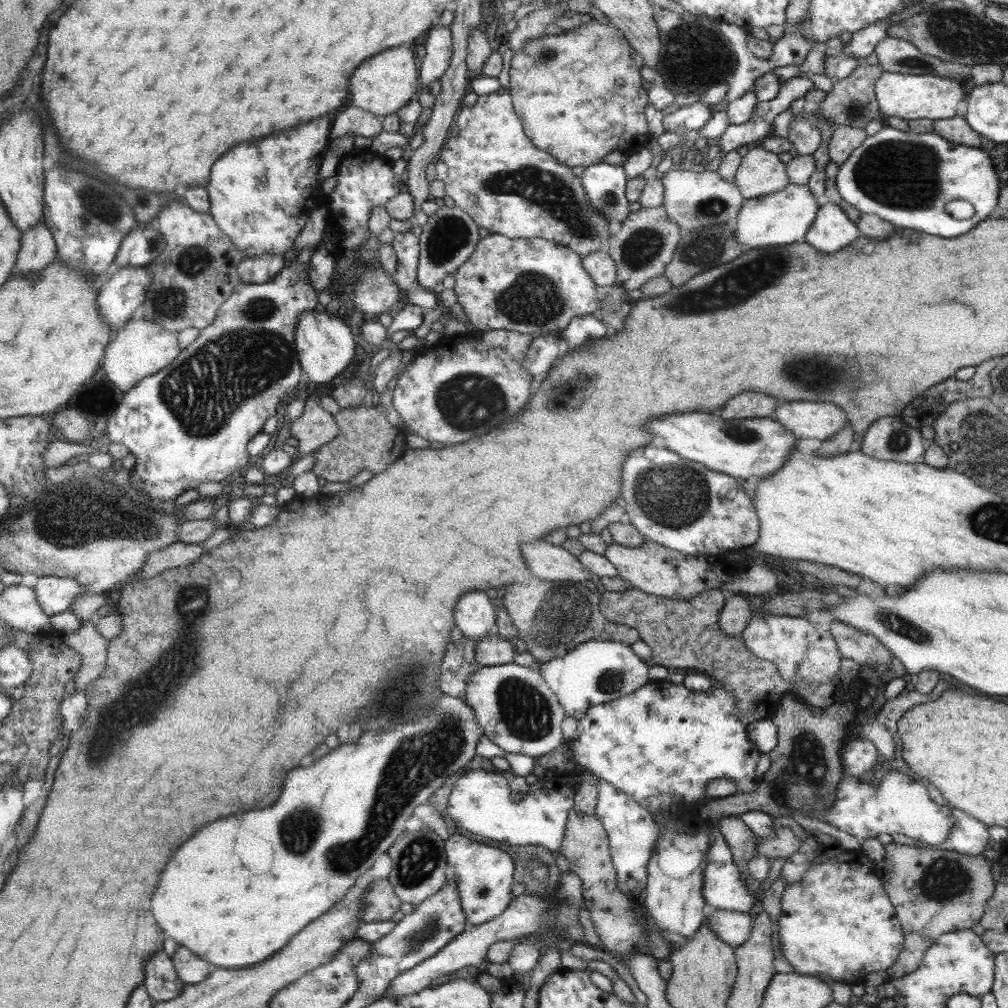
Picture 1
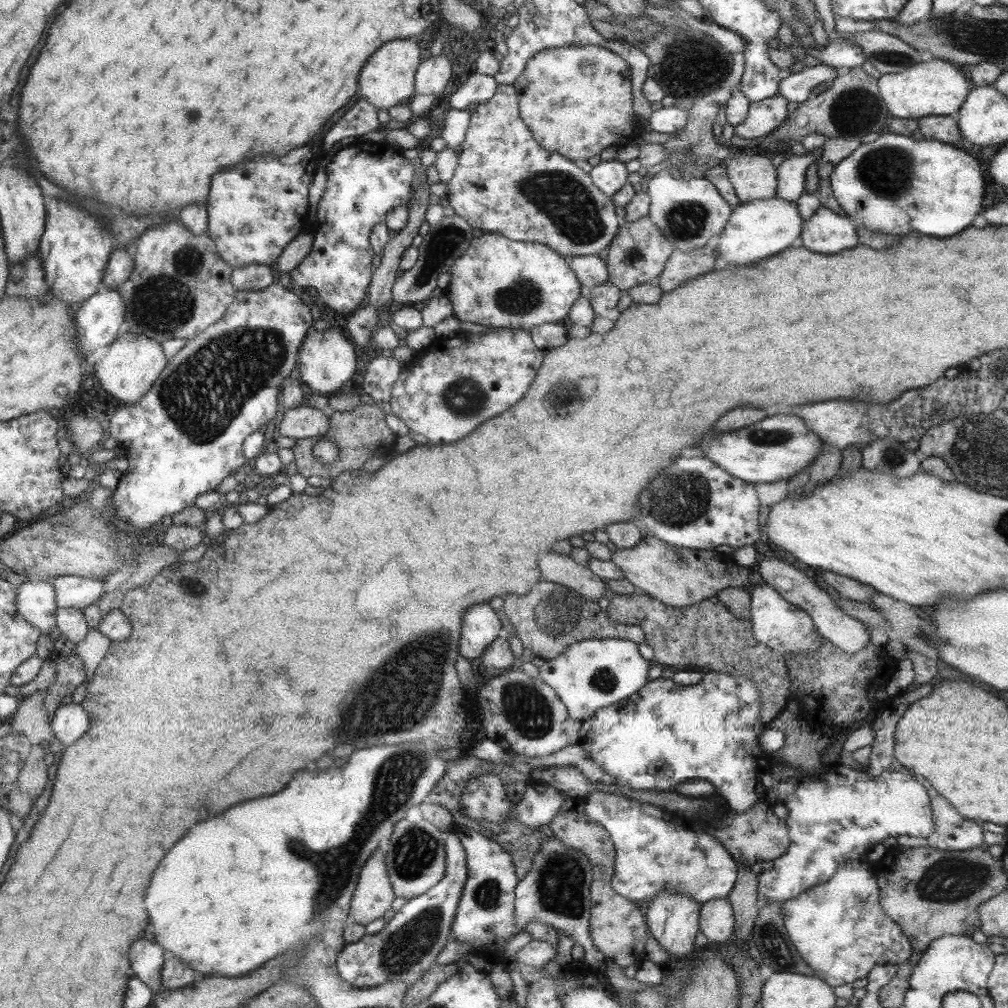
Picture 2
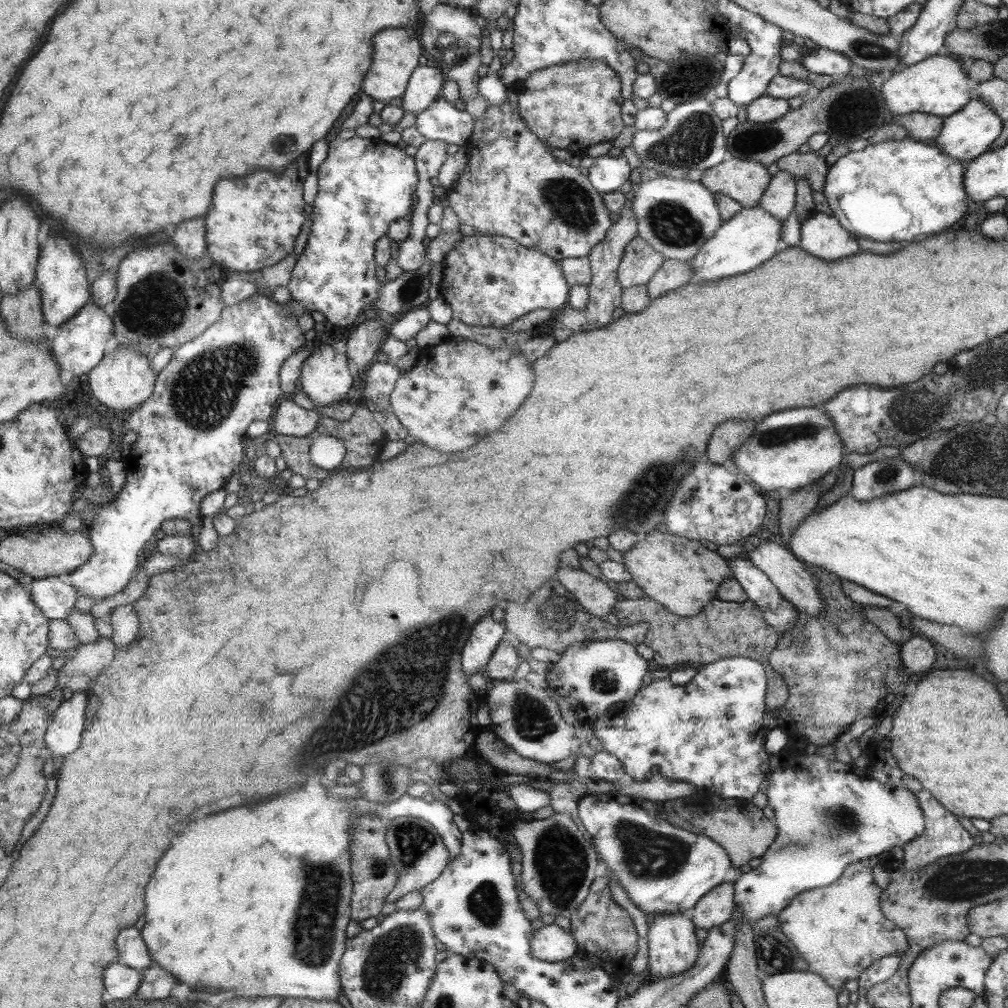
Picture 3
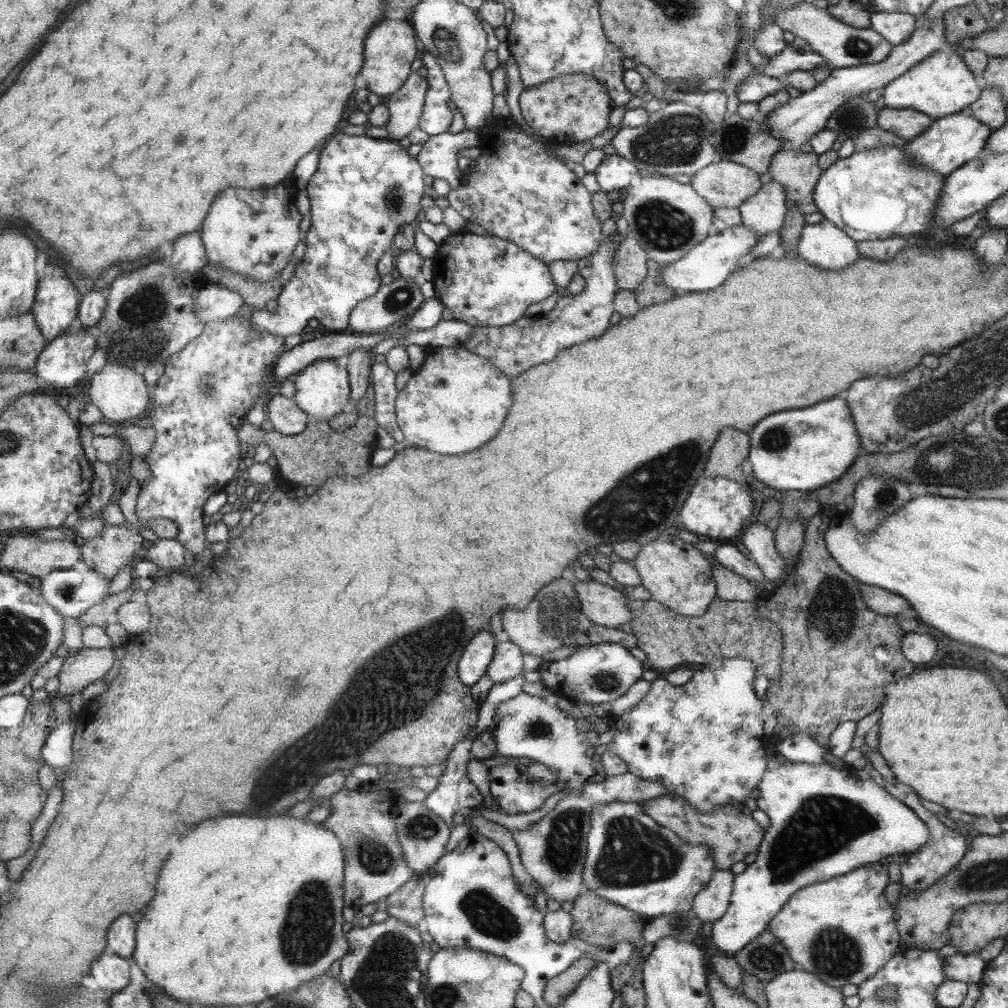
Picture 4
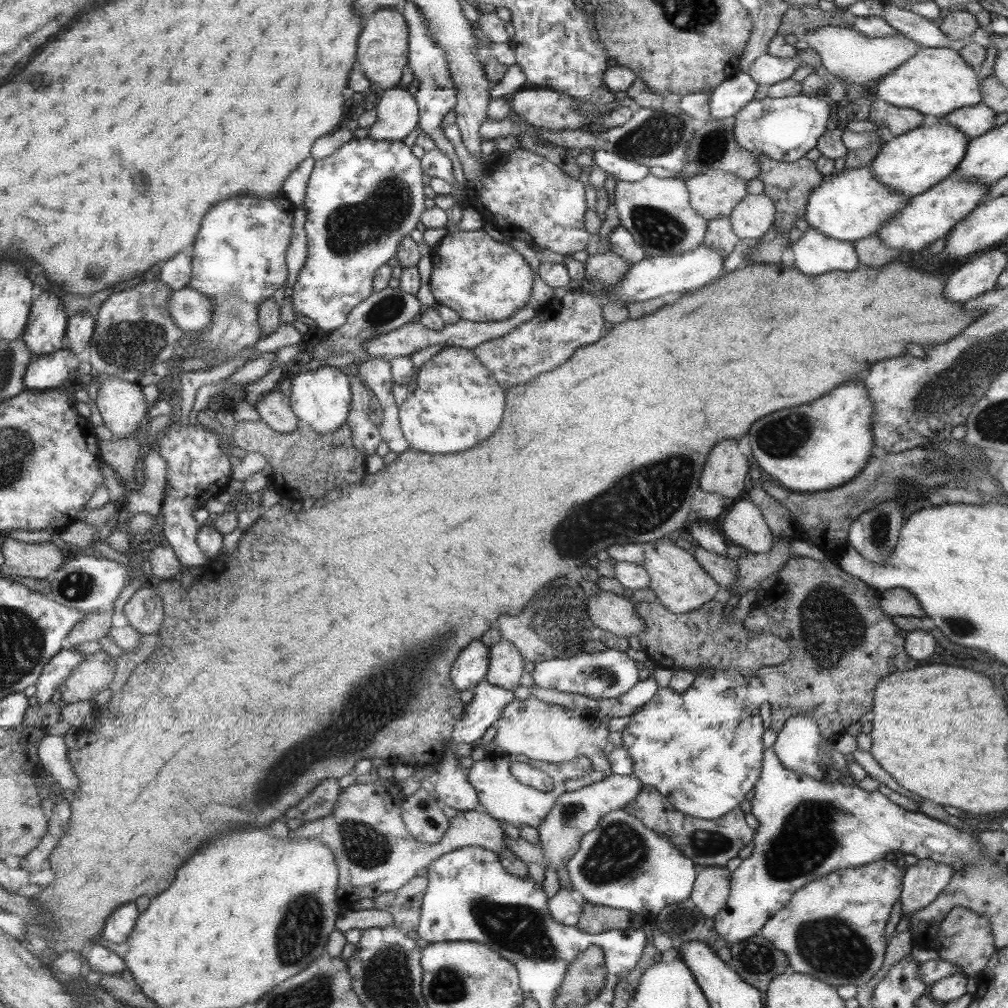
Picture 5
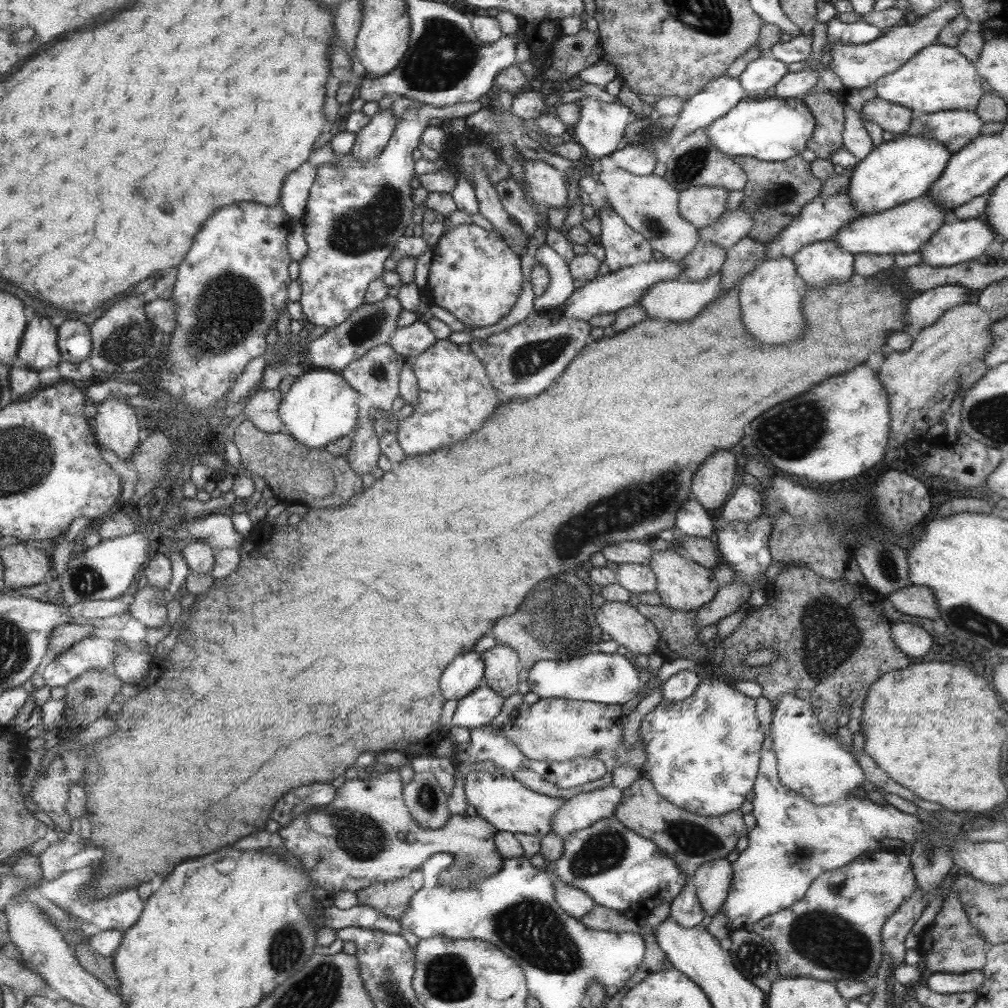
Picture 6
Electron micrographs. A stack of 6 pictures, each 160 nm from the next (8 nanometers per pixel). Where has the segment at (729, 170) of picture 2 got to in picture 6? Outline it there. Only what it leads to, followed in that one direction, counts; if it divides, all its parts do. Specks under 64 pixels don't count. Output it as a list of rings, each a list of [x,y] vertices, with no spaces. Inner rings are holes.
[[[693,186],[679,192],[679,213],[697,229],[715,223],[725,212],[728,190],[721,186]]]

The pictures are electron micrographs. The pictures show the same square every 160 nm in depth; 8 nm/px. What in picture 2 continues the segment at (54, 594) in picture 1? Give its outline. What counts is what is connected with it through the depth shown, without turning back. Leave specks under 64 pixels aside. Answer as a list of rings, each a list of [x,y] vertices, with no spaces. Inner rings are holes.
[[[67,575],[54,578],[53,584],[61,608],[87,608],[97,603],[107,592],[107,579]]]

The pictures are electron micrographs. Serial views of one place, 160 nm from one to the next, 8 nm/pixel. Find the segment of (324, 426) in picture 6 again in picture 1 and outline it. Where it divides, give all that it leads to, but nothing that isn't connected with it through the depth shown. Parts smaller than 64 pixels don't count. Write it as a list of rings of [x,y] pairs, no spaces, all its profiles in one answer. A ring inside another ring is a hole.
[[[309,310],[300,314],[295,332],[296,352],[300,357],[301,370],[315,384],[323,385],[341,374],[353,358],[353,334],[349,326],[341,320],[331,318],[331,315],[321,314],[321,311]]]

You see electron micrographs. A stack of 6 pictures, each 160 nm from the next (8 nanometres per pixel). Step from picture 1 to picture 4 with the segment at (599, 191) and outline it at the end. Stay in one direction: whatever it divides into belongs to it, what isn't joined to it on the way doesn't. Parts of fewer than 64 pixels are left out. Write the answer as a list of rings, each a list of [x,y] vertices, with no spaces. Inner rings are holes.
[[[616,154],[604,155],[594,169],[596,182],[602,193],[626,188],[637,172],[638,168],[632,161]]]

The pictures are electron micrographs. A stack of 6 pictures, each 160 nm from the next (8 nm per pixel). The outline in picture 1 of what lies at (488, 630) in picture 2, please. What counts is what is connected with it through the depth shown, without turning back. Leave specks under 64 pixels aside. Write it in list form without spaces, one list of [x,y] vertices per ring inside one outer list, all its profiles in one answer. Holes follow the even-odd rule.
[[[467,592],[456,602],[455,624],[462,638],[482,638],[495,624],[495,612],[483,592]]]

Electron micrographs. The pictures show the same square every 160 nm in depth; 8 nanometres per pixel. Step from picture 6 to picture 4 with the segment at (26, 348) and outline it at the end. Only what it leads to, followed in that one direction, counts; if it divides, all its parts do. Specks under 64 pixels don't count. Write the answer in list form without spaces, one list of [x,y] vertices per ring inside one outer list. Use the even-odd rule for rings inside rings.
[[[53,263],[47,264],[31,310],[45,340],[53,341],[67,332],[80,312],[81,298],[73,282],[65,275],[65,270]]]

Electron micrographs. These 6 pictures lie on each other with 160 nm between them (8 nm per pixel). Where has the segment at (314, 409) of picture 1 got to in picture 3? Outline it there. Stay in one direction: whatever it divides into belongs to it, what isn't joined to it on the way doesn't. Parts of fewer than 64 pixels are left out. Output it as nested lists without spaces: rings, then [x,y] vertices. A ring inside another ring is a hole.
[[[290,398],[277,404],[272,435],[305,437],[316,430],[320,422],[316,410],[305,410],[296,406]]]

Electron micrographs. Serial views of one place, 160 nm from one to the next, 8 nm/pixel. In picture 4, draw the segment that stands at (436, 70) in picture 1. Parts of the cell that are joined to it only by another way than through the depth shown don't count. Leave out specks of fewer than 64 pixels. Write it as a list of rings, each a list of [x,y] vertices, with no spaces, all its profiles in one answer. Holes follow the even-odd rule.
[[[413,71],[400,90],[388,96],[385,106],[389,118],[383,127],[392,141],[408,136],[419,126],[427,90],[427,80]]]

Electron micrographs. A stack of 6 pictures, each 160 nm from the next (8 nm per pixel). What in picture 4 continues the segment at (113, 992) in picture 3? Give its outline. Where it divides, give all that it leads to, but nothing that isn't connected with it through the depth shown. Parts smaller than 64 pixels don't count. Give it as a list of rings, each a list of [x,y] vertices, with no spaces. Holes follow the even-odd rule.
[[[105,950],[93,960],[90,974],[100,988],[110,988],[115,993],[122,991],[132,979],[131,960]]]

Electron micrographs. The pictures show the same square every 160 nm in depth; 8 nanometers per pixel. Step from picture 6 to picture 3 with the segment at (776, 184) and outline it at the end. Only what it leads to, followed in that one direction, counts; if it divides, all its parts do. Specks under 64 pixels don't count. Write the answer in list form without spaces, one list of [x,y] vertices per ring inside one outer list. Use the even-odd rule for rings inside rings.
[[[814,151],[808,153],[792,152],[776,161],[778,170],[790,174],[795,181],[806,180],[811,188],[815,212],[831,215],[830,206],[824,196],[824,180],[827,178],[828,165],[824,157]]]

